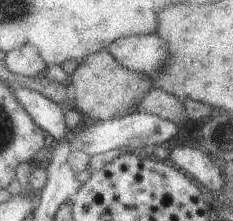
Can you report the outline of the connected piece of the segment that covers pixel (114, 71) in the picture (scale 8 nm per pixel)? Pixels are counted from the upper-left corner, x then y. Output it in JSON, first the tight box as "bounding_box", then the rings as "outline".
{"bounding_box":[71,50,153,122],"outline":[[[106,50],[93,53],[89,60],[71,75],[72,100],[71,104],[79,110],[87,122],[108,121],[135,113],[143,97],[153,88],[152,78],[145,73],[133,72],[122,67],[117,59]]]}

